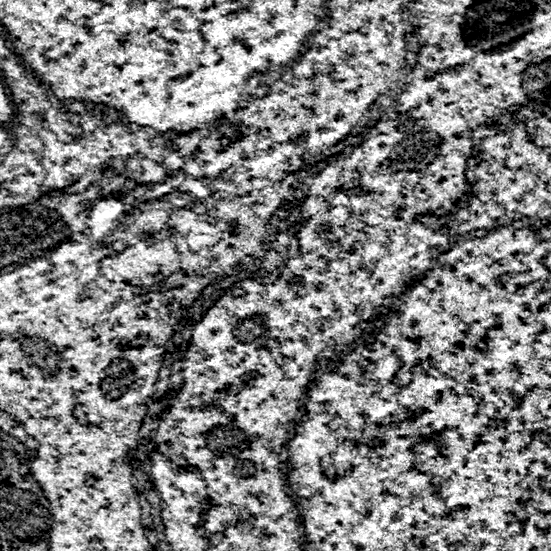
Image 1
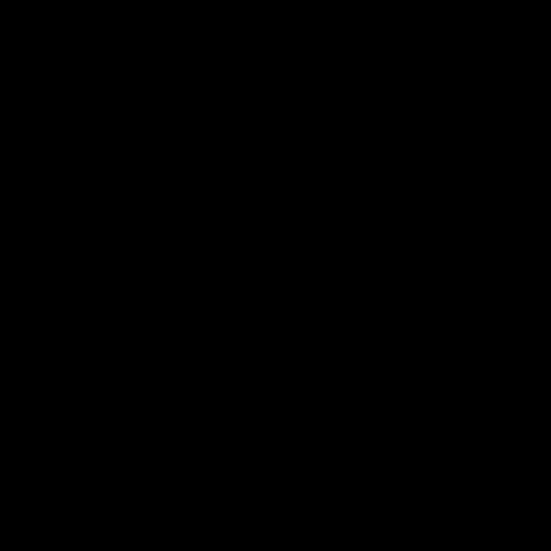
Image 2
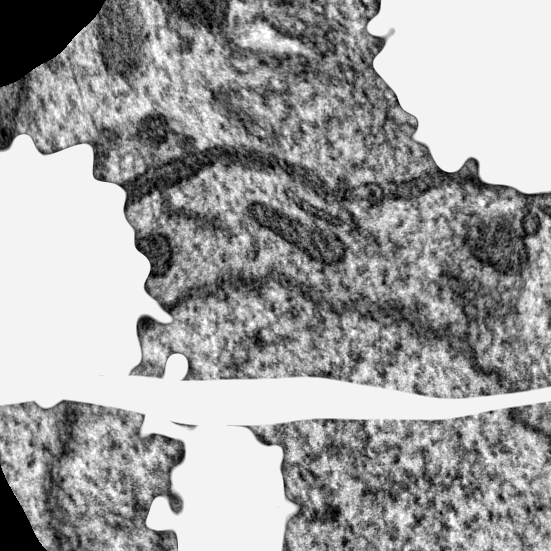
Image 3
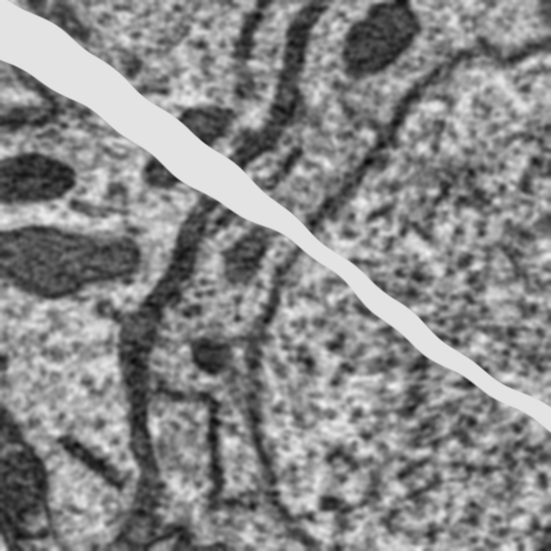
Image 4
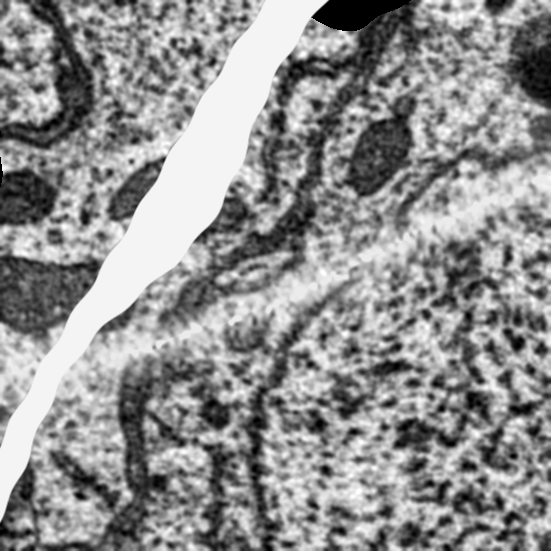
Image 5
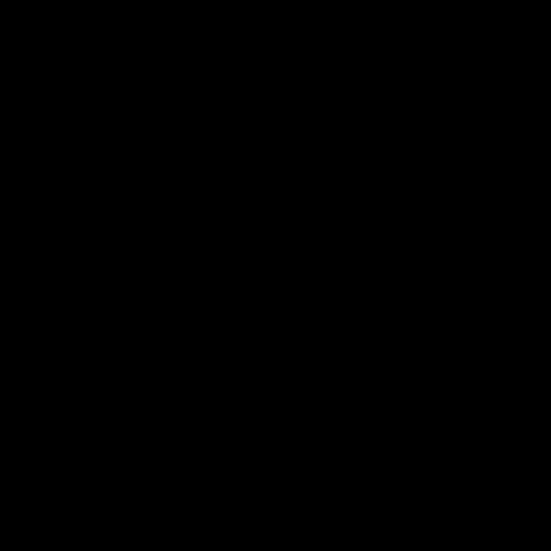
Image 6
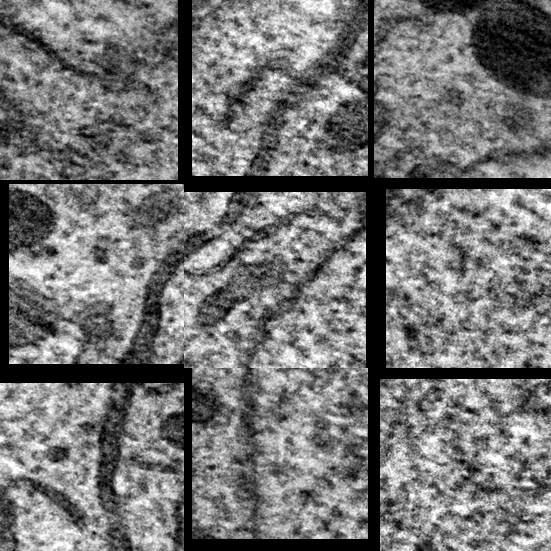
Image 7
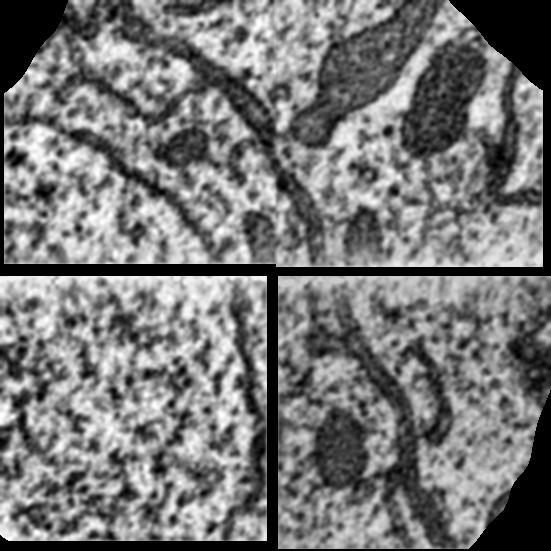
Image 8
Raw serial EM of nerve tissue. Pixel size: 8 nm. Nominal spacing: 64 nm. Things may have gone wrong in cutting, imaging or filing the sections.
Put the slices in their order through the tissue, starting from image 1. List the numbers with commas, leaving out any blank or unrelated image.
1, 3, 7, 8, 4, 5

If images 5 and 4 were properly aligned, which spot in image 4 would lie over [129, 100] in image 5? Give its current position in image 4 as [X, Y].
[144, 54]

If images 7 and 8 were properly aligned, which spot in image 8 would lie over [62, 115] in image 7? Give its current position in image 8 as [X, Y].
[483, 232]

